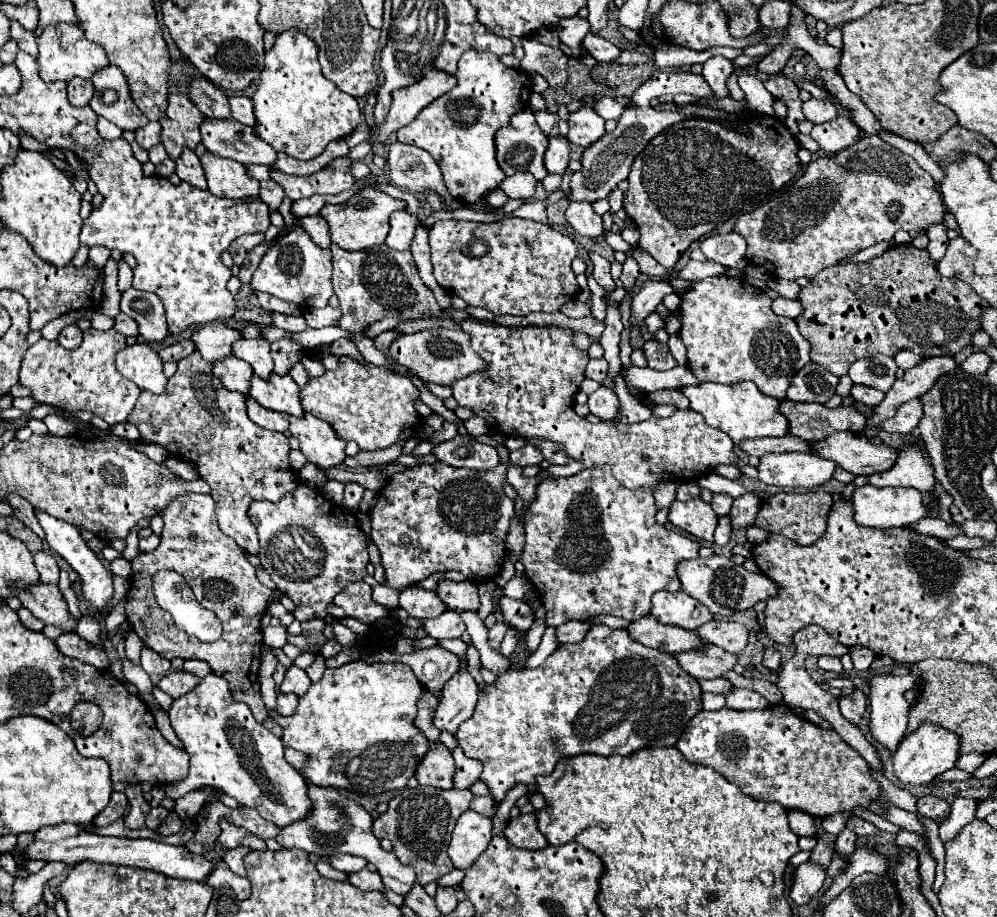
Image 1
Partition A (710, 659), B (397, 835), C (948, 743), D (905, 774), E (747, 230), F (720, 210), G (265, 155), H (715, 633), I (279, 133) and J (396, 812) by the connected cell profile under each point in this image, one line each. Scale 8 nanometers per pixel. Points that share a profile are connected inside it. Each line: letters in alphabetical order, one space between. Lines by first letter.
A
B J
C D
E
F
G
H
I

